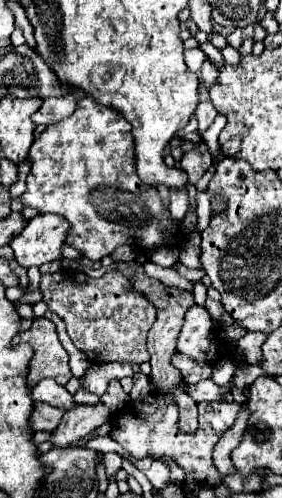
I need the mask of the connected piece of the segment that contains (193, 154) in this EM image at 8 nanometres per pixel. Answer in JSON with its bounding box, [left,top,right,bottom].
[181,143,213,185]

